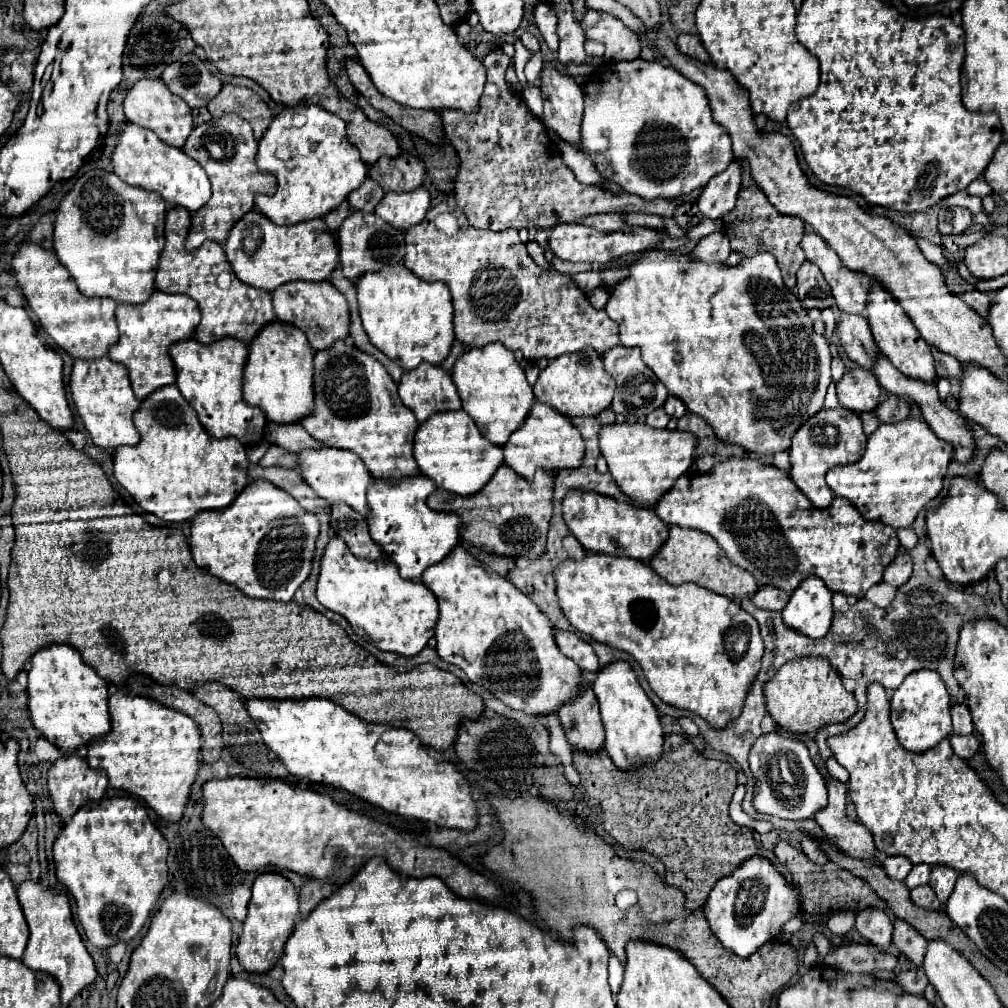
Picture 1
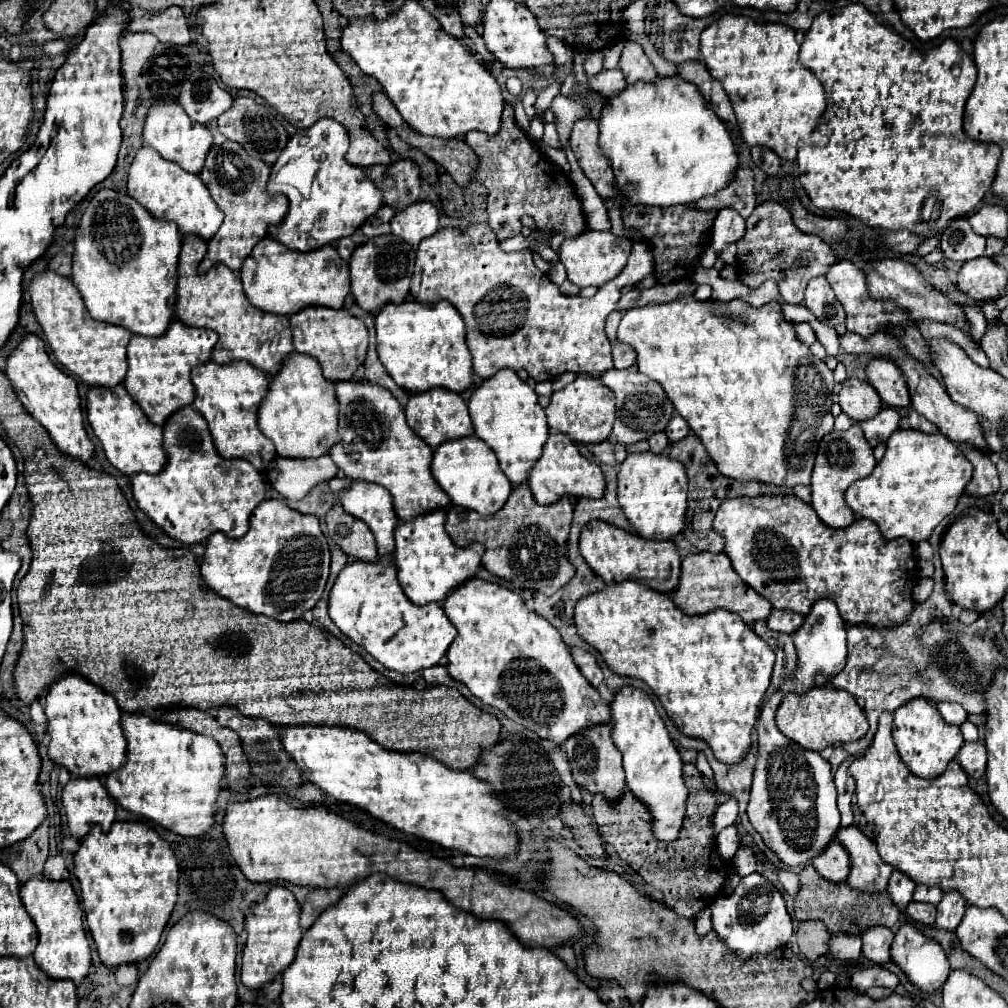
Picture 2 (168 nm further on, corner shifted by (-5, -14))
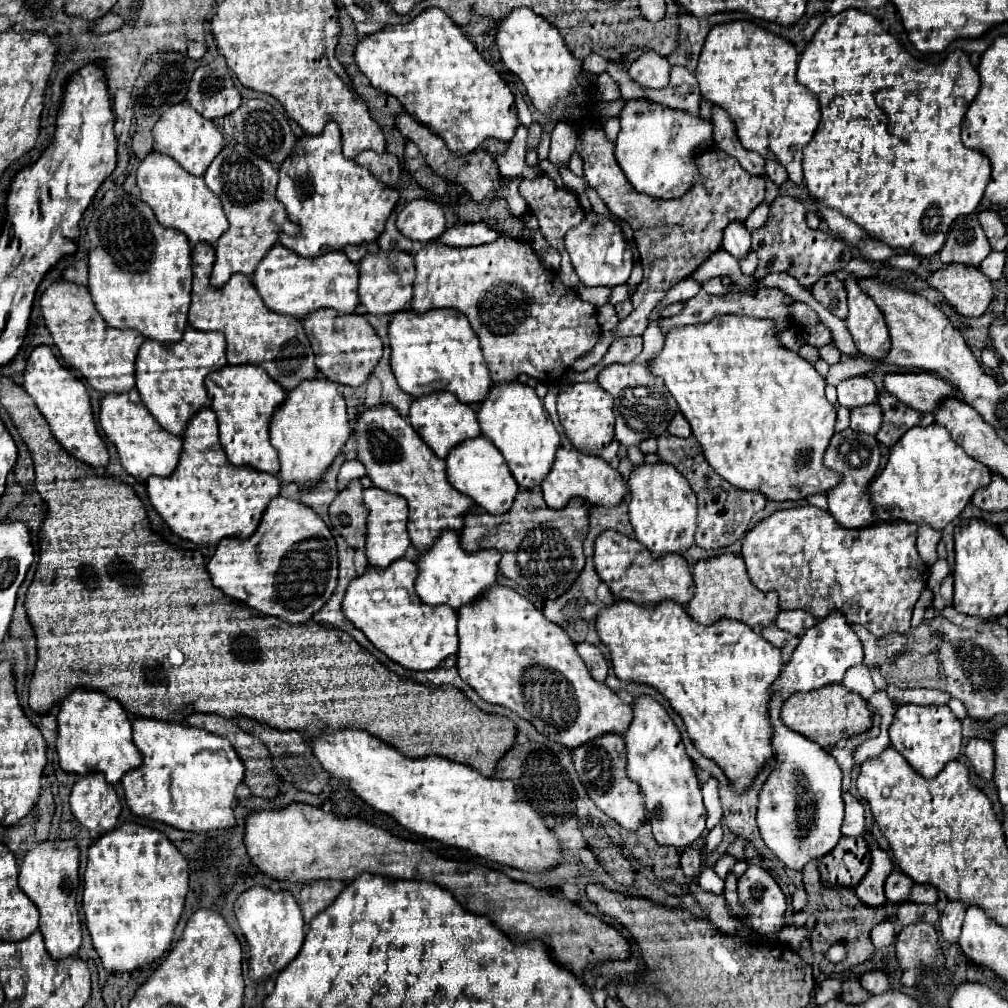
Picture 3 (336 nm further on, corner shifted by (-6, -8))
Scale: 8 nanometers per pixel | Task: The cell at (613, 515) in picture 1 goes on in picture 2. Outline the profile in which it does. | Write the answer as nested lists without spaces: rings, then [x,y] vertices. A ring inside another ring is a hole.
[[[589,521],[581,529],[579,551],[587,565],[603,577],[605,583],[619,583],[625,579],[639,581],[657,589],[661,593],[671,593],[679,583],[679,567],[681,557],[673,541],[657,541],[657,539],[641,539],[637,533],[629,533],[621,527],[613,527],[605,521]]]

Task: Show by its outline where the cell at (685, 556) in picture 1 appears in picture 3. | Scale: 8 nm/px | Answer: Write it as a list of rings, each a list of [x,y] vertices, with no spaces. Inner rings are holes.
[[[724,553],[712,559],[698,561],[694,565],[694,583],[696,583],[696,595],[688,603],[686,611],[688,615],[702,623],[702,625],[712,625],[720,619],[734,619],[740,623],[746,623],[748,627],[764,627],[774,623],[776,613],[780,611],[778,607],[778,593],[774,591],[760,591],[752,585],[752,581],[746,575],[746,565],[740,555],[734,553]]]

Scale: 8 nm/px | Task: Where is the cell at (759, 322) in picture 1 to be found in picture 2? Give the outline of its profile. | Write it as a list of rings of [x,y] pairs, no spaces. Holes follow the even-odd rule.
[[[683,297],[675,299],[669,303],[659,303],[659,305],[645,305],[645,307],[633,307],[629,309],[617,329],[617,339],[623,345],[629,345],[637,353],[637,367],[641,373],[647,377],[655,379],[675,409],[679,411],[681,417],[687,419],[689,427],[697,433],[697,437],[703,441],[709,457],[717,463],[717,469],[731,479],[739,481],[749,481],[757,479],[761,483],[773,483],[773,485],[783,485],[783,487],[795,487],[795,485],[809,485],[811,481],[811,469],[817,453],[817,445],[823,439],[825,433],[833,429],[833,415],[831,415],[831,405],[833,405],[833,387],[835,387],[835,377],[833,371],[827,367],[823,359],[815,359],[807,343],[801,343],[795,331],[795,323],[787,321],[783,317],[783,305],[781,301],[771,301],[765,303],[763,307],[753,307],[743,299],[731,299],[731,301],[717,301],[717,299],[707,299],[699,301],[695,297]]]

